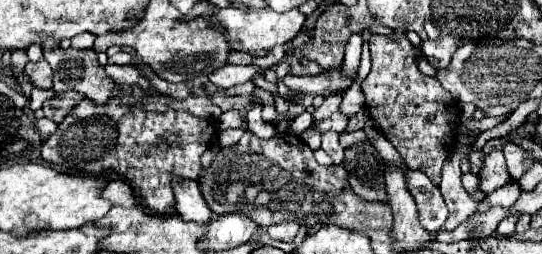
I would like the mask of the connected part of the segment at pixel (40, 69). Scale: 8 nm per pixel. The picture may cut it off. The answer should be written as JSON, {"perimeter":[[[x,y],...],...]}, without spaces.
{"perimeter":[[[44,59],[38,61],[38,63],[30,61],[26,65],[24,73],[26,73],[26,77],[30,79],[30,83],[34,87],[38,87],[38,89],[52,89],[50,87],[50,67],[48,67],[48,63]]]}

